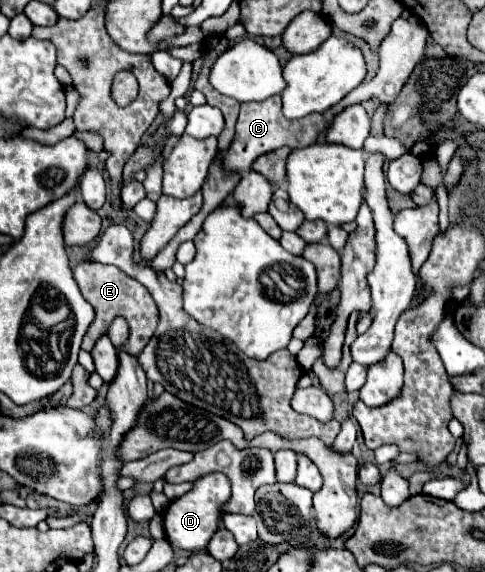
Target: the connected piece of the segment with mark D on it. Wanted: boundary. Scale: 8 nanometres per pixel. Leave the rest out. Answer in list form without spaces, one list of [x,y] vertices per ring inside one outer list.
[[[208,473],[206,477],[198,477],[192,483],[192,491],[188,491],[184,497],[178,497],[176,501],[170,501],[170,505],[162,513],[168,543],[186,551],[204,551],[208,547],[208,541],[214,537],[218,523],[222,521],[222,505],[228,503],[230,495],[232,491],[228,485],[228,477],[224,477],[222,473]]]

